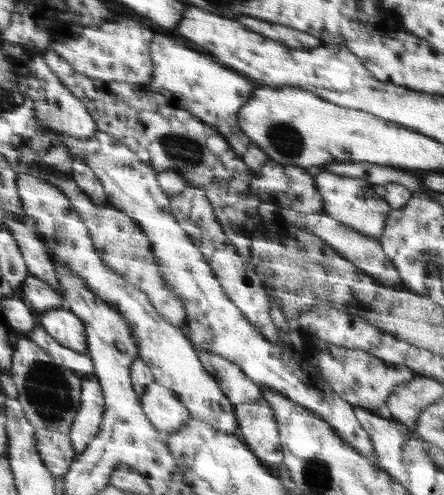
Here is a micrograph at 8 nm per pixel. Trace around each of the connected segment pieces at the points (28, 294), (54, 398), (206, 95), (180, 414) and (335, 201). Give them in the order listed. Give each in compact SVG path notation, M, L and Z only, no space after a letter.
M31 275L20 284L18 294L31 309L40 312L65 307L66 303L64 294L58 286L54 288L46 281Z
M21 335L13 352L10 376L18 391L17 398L32 426L68 435L81 405L81 378L70 368L60 365L43 348Z
M156 34L156 40L152 41L151 57L154 63L154 76L149 82L149 87L167 98L167 102L176 108L182 108L190 111L199 118L202 122L207 123L208 126L216 127L224 138L228 138L228 142L232 142L232 150L236 150L236 154L240 154L240 158L244 162L248 162L248 166L252 169L260 169L266 162L270 160L263 150L260 150L246 134L243 133L242 128L238 123L239 110L251 99L251 94L255 92L254 86L250 80L242 78L240 74L222 68L220 64L216 64L210 57L200 56L198 52L172 42L166 36Z
M156 382L146 386L145 393L139 397L139 401L147 419L164 438L170 433L175 433L175 430L182 429L192 419L187 405L180 402L175 391Z
M320 172L316 176L316 188L324 201L322 212L331 215L338 222L351 227L362 235L378 239L386 228L392 208L386 199L372 190L372 186L366 180L344 178L344 176L336 176L332 172Z

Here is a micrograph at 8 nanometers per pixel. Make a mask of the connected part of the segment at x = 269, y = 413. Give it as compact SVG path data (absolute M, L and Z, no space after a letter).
M261 397L254 402L235 405L236 418L240 418L238 432L244 438L244 442L251 446L256 455L263 459L264 464L279 466L283 462L283 445L279 438L279 423L275 418L275 411L271 409L270 403Z

